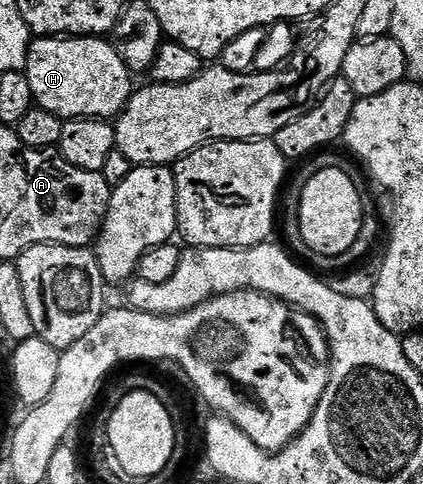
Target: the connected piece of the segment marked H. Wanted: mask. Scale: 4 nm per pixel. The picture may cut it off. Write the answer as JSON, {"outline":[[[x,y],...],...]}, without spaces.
{"outline":[[[37,37],[30,44],[23,72],[27,83],[31,83],[31,95],[36,108],[51,111],[56,117],[62,119],[70,117],[116,118],[135,92],[134,78],[123,63],[123,59],[119,59],[117,49],[108,40],[99,37]]]}

